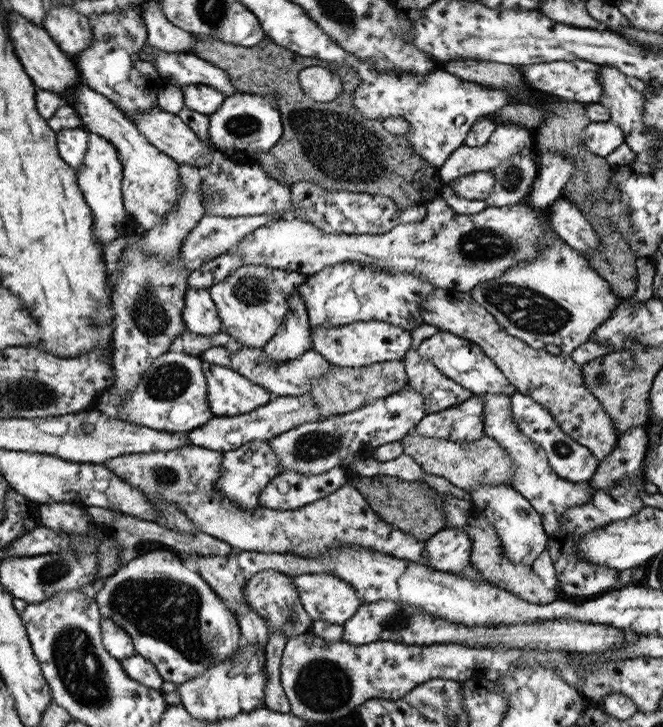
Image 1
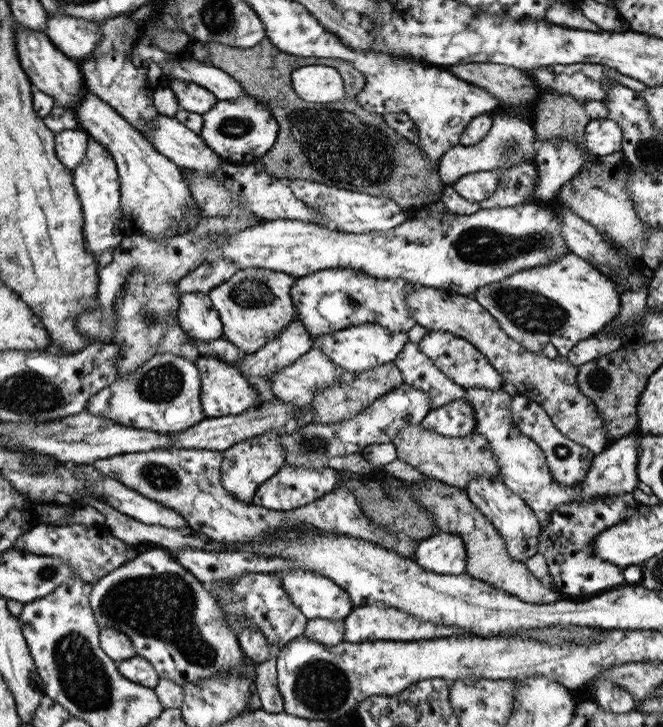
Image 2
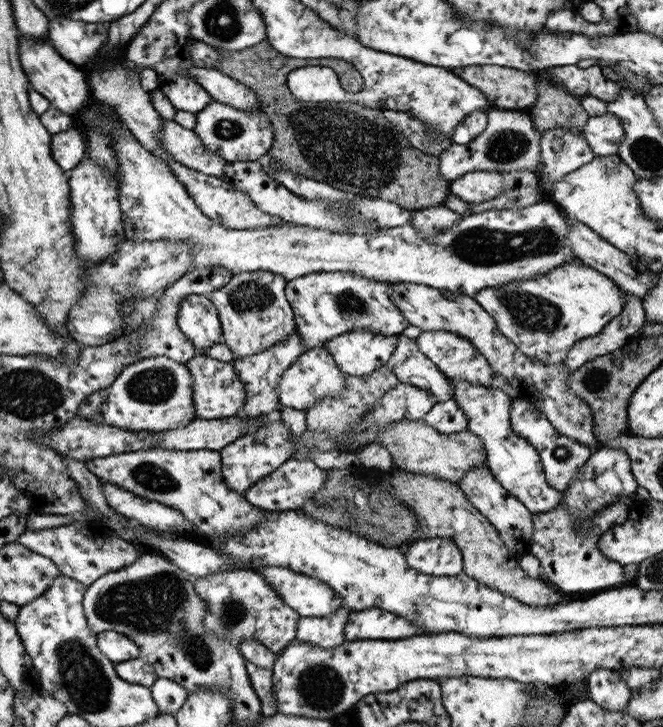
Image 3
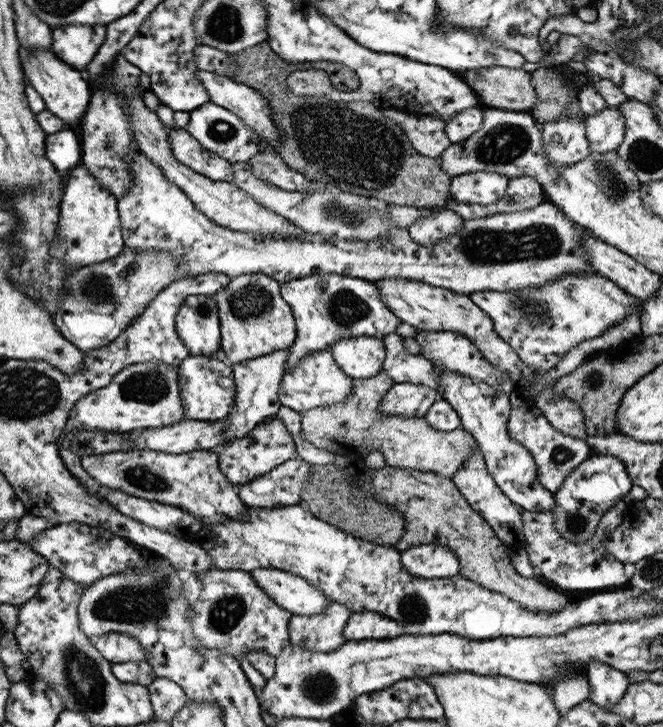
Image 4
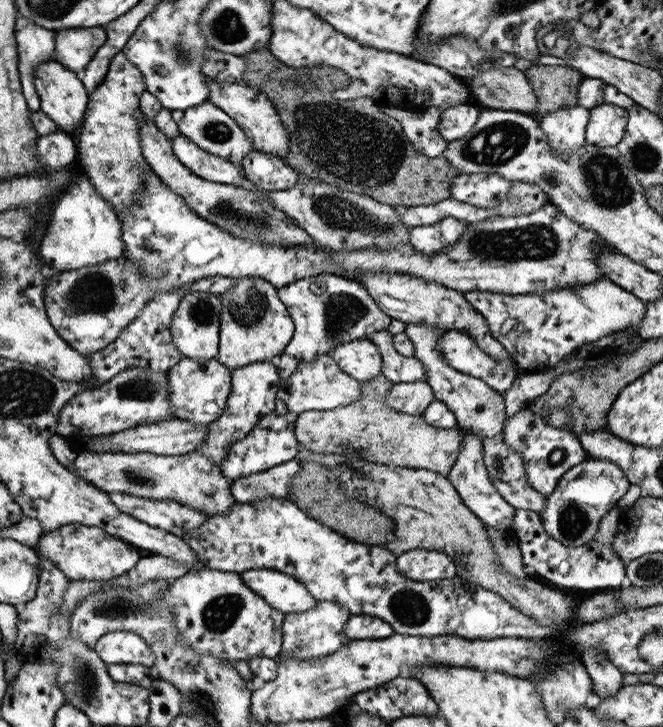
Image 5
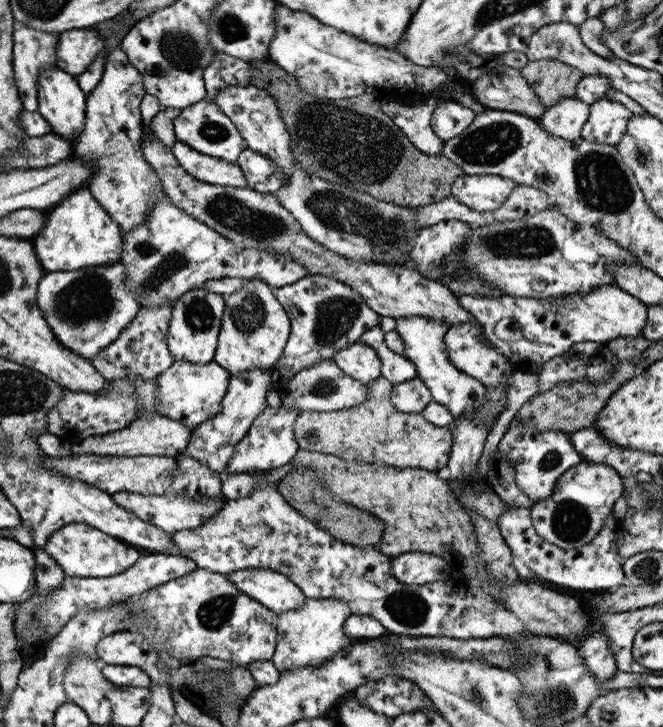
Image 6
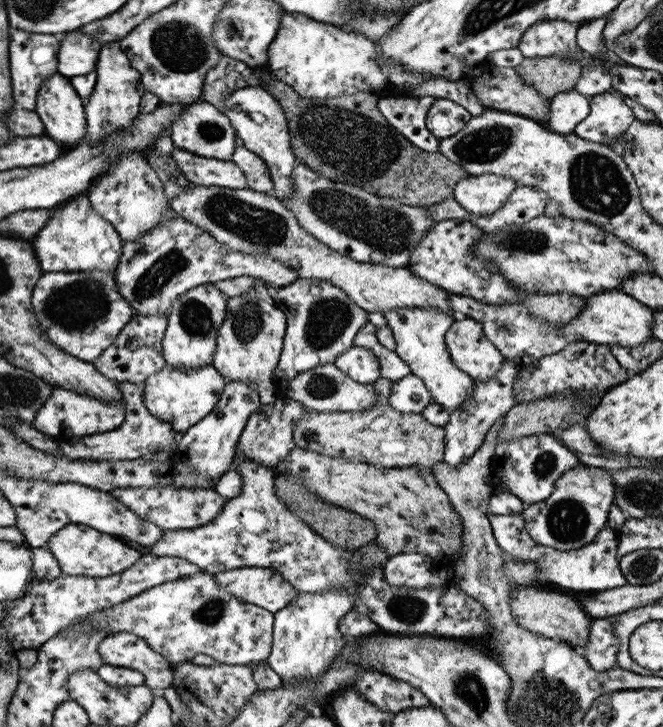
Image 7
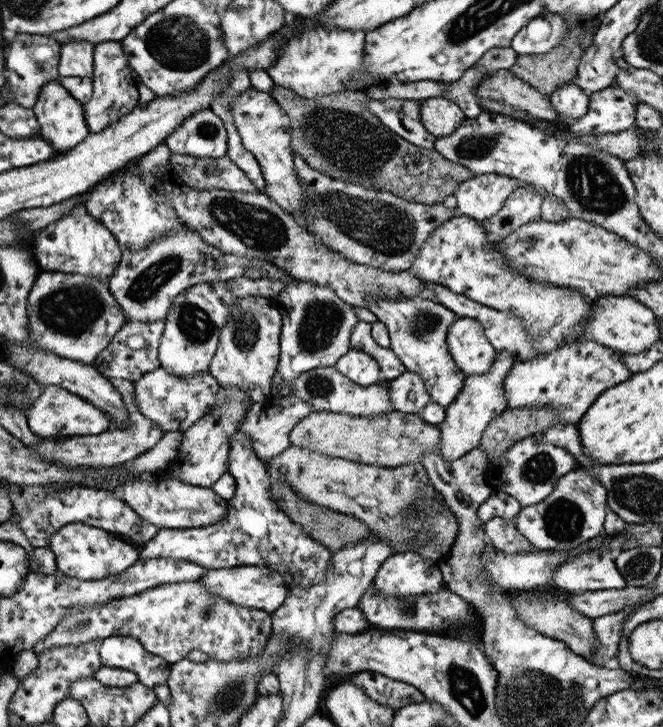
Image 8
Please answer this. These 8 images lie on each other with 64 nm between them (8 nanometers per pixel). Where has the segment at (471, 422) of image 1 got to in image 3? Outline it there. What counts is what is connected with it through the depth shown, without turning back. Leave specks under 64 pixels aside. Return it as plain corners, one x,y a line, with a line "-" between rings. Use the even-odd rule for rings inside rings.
451,399
445,402
436,402
422,420
427,426
441,434
466,430
465,413

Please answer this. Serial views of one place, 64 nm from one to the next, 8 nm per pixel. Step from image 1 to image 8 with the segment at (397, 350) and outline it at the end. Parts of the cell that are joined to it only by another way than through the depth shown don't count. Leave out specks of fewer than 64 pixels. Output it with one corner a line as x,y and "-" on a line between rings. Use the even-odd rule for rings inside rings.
349,349
334,364
335,370
359,386
375,385
383,378
379,365
371,355

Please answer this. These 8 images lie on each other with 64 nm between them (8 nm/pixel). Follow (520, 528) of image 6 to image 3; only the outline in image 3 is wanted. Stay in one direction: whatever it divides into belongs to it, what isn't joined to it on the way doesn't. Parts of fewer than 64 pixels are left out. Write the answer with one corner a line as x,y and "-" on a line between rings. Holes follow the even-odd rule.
623,496
608,504
594,514
591,528
578,532
570,518
568,510
561,504
546,513
531,513
531,546
527,552
540,564
540,574
544,580
563,592
593,592
593,594
618,588
627,584
623,567
618,562
605,558
598,549
598,539
614,525
626,520
633,501
630,496

